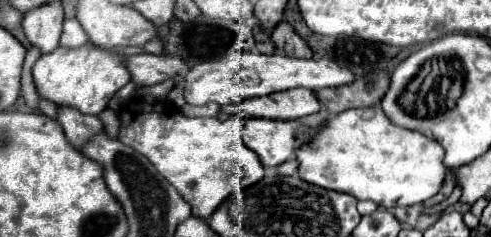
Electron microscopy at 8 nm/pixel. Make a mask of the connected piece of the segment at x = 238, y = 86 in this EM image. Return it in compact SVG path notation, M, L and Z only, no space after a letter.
M235 51L235 53L223 55L221 59L203 61L191 67L179 85L185 89L185 99L189 105L205 105L209 101L217 105L229 105L249 97L261 97L275 91L295 89L295 87L317 91L325 87L349 85L353 81L355 81L355 75L347 67L337 65L327 57L297 59L297 57L285 57L285 53L263 55L257 51Z

